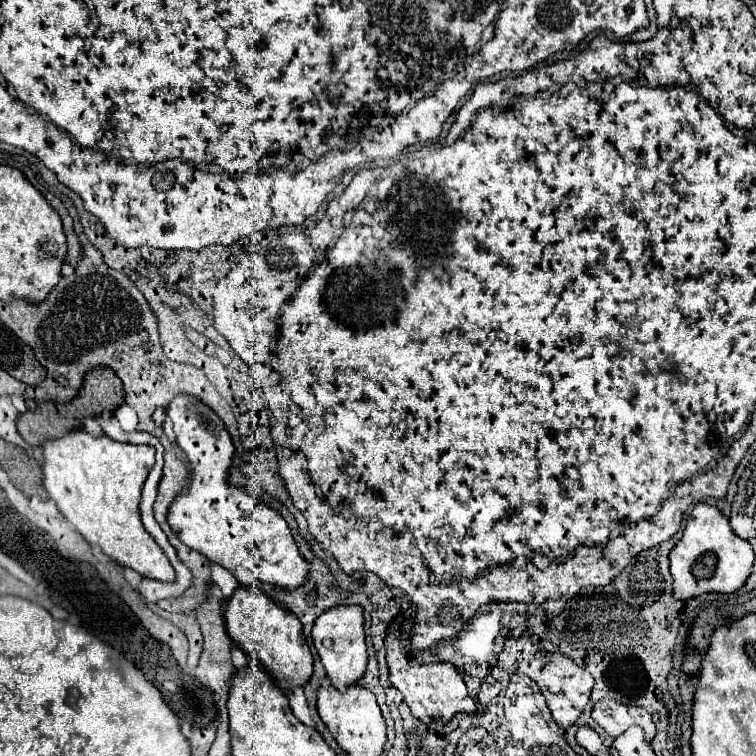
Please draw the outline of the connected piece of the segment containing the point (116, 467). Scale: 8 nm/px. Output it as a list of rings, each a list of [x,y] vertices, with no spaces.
[[[79,429],[79,431],[67,433],[65,437],[61,437],[57,441],[45,441],[43,455],[45,455],[45,467],[43,467],[45,489],[47,489],[49,497],[57,503],[63,517],[85,537],[87,543],[99,545],[107,557],[121,563],[123,567],[131,567],[133,571],[141,573],[143,577],[165,581],[165,583],[175,581],[175,569],[171,567],[163,549],[155,543],[155,539],[143,527],[141,513],[139,513],[143,481],[147,479],[147,469],[151,469],[151,465],[155,465],[153,447],[119,443],[107,435],[95,439],[89,433],[85,433],[83,429]]]

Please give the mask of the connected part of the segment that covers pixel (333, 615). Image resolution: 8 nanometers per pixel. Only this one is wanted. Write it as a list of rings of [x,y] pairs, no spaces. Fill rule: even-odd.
[[[349,605],[349,607],[337,607],[325,611],[321,617],[317,617],[311,635],[333,687],[345,691],[351,685],[357,685],[357,681],[361,681],[361,677],[365,675],[365,667],[367,667],[363,609],[357,605]]]

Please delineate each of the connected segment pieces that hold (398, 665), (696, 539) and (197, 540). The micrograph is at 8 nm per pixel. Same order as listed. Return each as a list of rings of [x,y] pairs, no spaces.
[[[387,639],[387,665],[389,665],[391,683],[403,693],[405,703],[411,707],[413,717],[417,717],[419,721],[423,721],[427,725],[431,725],[435,721],[449,723],[455,713],[473,713],[475,711],[475,701],[469,697],[463,677],[451,663],[419,665],[399,649],[399,641]]]
[[[699,503],[691,511],[691,517],[683,529],[683,537],[671,551],[669,561],[671,561],[675,597],[681,601],[687,601],[705,593],[739,591],[751,575],[755,555],[753,555],[751,543],[737,537],[731,531],[729,519],[719,509]]]
[[[179,395],[167,409],[177,441],[191,467],[191,483],[169,507],[169,525],[175,535],[209,561],[225,567],[243,587],[271,583],[295,591],[307,583],[309,563],[301,557],[283,517],[255,499],[247,489],[227,485],[227,469],[233,457],[231,437],[219,417],[195,397]]]

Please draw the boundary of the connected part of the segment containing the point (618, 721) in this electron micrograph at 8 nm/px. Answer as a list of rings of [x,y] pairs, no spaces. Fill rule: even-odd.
[[[597,701],[593,707],[593,719],[611,735],[619,737],[623,731],[627,731],[633,725],[643,727],[647,739],[655,737],[655,723],[651,715],[643,707],[625,705],[619,701]]]

